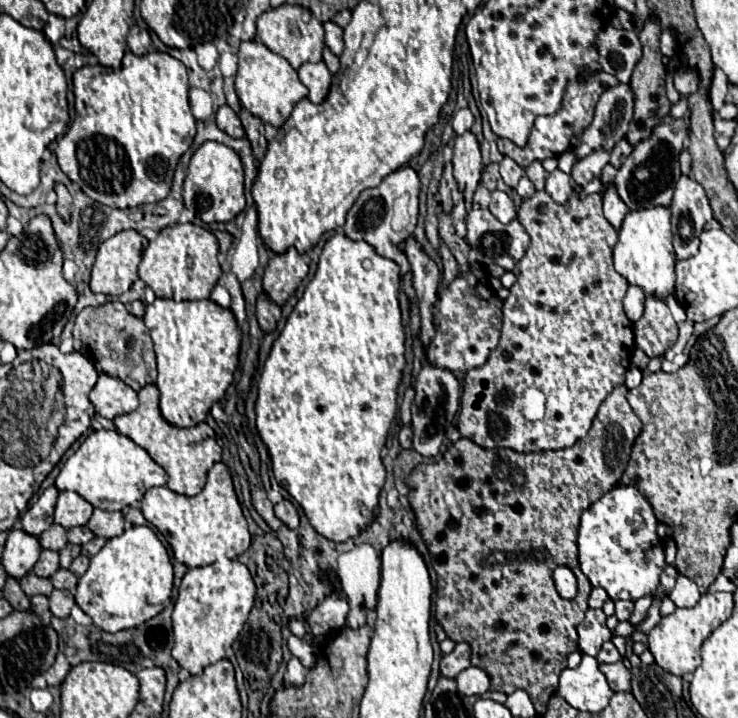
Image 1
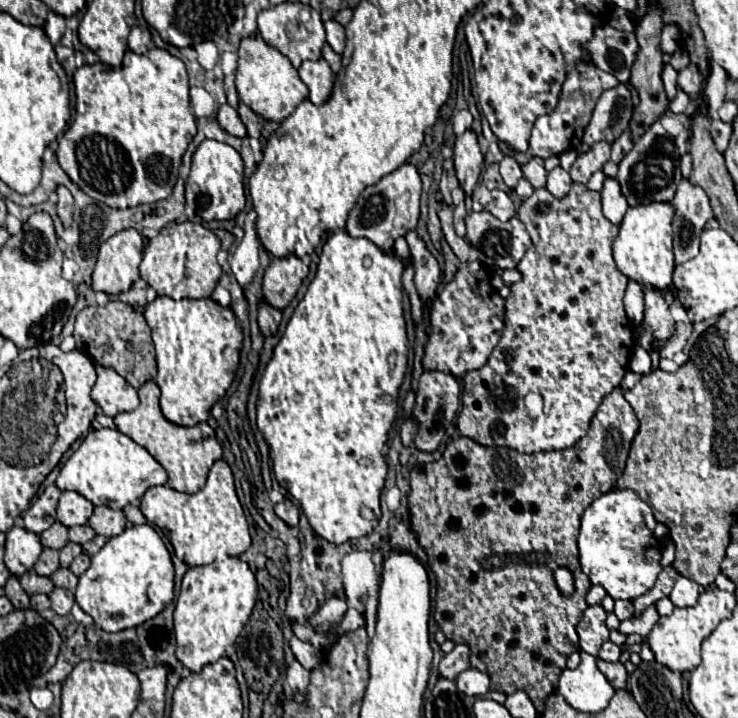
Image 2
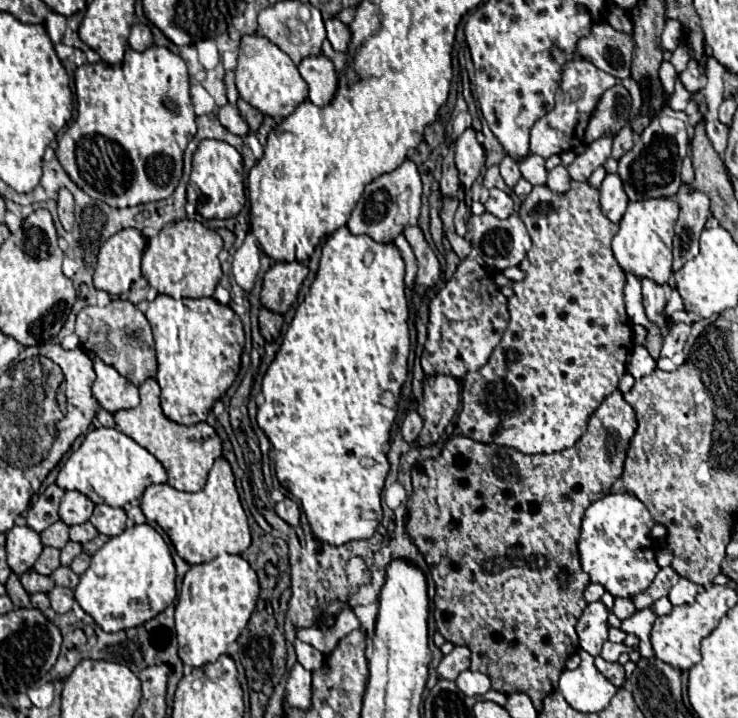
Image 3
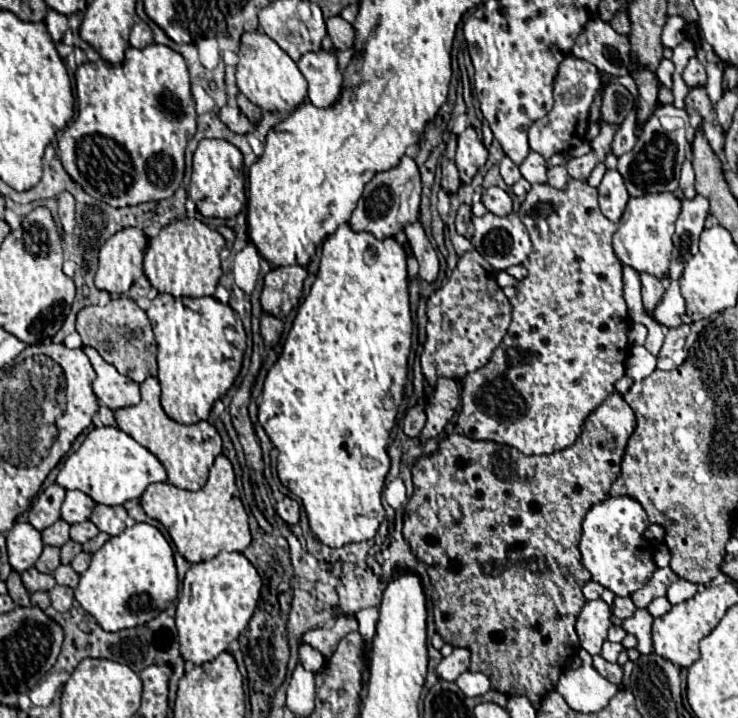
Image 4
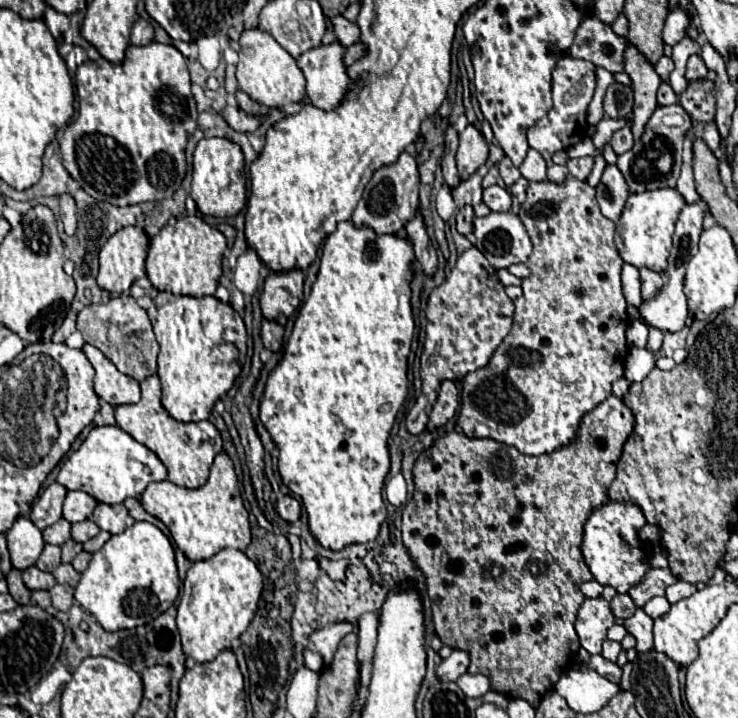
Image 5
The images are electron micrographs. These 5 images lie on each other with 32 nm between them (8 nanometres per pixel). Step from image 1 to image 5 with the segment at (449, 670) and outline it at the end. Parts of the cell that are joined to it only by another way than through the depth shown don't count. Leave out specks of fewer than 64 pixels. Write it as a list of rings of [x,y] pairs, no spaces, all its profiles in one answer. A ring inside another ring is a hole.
[[[452,650],[452,654],[440,662],[436,674],[442,682],[454,682],[458,676],[462,676],[468,670],[468,664],[470,656],[464,650]]]

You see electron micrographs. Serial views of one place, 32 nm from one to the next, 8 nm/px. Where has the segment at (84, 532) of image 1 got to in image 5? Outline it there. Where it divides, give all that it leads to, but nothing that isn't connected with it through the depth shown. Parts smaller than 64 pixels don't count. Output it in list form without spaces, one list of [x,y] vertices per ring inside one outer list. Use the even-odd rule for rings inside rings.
[[[90,520],[72,524],[72,538],[74,538],[76,542],[86,542],[86,540],[94,538],[98,532],[100,532],[100,528],[98,528],[94,522],[90,522]]]

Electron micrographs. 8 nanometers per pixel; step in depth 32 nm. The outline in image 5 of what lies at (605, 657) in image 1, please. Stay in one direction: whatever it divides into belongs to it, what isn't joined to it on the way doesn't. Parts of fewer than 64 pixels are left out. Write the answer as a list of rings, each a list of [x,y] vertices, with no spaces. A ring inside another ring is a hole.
[[[606,640],[606,642],[604,642],[604,648],[602,648],[602,656],[604,656],[606,660],[610,660],[610,662],[616,662],[616,658],[618,658],[620,650],[622,650],[622,646],[620,646],[618,642]]]

